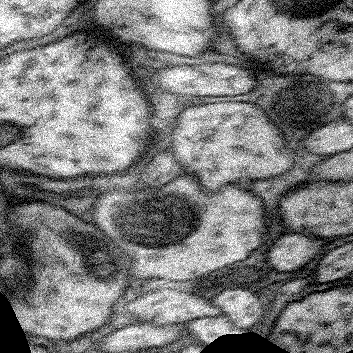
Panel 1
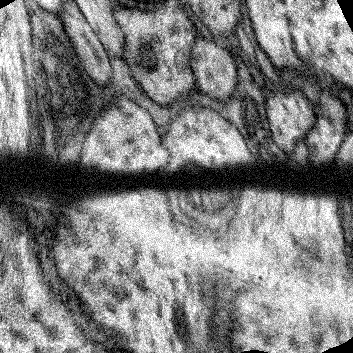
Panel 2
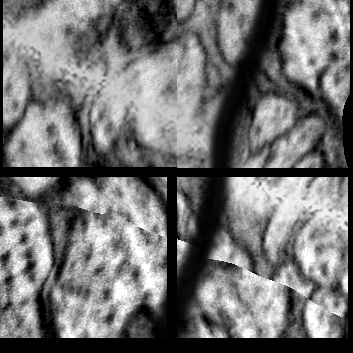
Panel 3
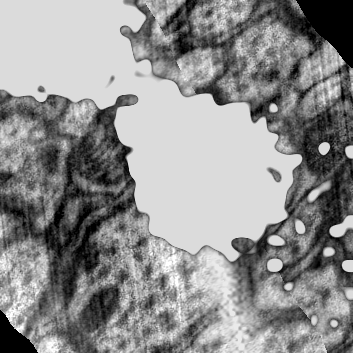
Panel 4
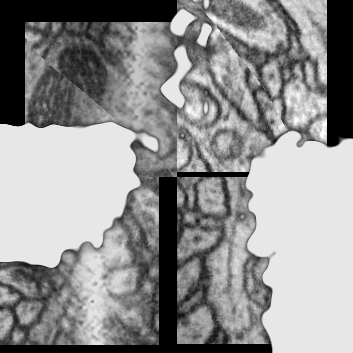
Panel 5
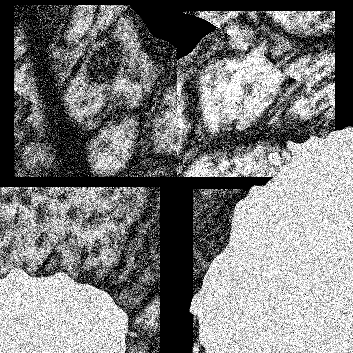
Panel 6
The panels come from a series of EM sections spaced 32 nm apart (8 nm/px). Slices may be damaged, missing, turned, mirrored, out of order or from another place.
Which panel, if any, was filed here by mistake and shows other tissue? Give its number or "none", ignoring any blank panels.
5

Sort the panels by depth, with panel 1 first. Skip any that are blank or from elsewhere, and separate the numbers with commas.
1, 3, 4, 2, 6

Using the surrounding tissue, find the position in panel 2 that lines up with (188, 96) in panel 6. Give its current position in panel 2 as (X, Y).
(6, 208)

